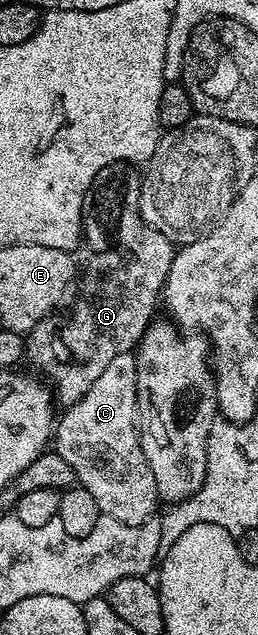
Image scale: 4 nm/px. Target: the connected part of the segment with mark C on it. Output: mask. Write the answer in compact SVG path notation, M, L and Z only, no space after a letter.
M134 353L122 354L109 363L105 372L93 380L93 388L77 400L77 404L66 407L53 430L53 450L59 455L59 461L75 473L74 481L83 487L93 500L97 500L100 514L113 516L113 520L121 520L121 524L129 524L140 528L156 514L161 506L157 492L157 480L153 480L153 468L149 468L149 460L145 460L145 452L139 443L137 429L137 372L135 371Z

